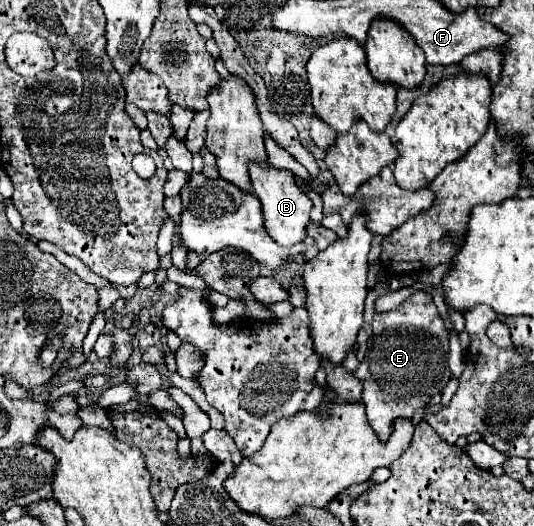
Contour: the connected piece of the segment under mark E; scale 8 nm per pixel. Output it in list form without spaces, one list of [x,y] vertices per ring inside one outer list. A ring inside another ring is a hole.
[[[426,291],[414,293],[398,309],[378,313],[384,317],[376,321],[374,333],[368,341],[366,357],[354,371],[362,383],[362,401],[366,415],[376,435],[386,441],[396,417],[412,417],[416,409],[426,407],[430,397],[444,389],[452,377],[448,369],[448,329],[444,317],[438,313],[432,295]]]

